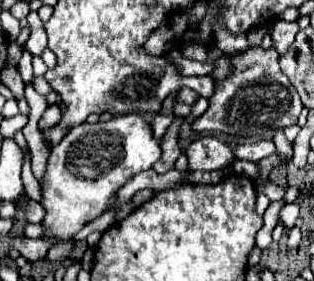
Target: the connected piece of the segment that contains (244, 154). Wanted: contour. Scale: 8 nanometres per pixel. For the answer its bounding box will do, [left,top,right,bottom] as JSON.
[234,140,276,162]

